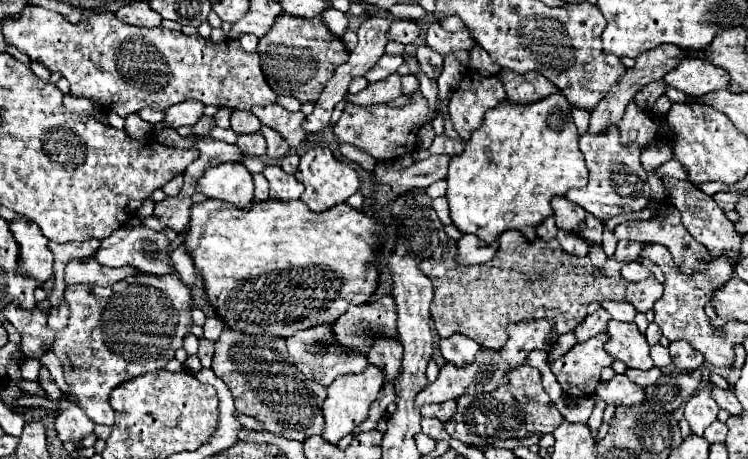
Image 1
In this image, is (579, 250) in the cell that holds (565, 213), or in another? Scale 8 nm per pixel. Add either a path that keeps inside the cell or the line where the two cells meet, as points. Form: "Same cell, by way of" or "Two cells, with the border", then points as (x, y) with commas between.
Two cells, with the border (558, 230), (578, 234), (579, 236), (581, 236), (581, 238), (585, 239), (585, 242), (587, 242), (587, 244), (590, 247)

